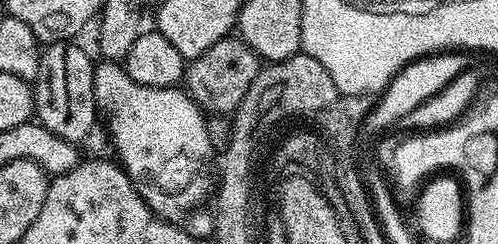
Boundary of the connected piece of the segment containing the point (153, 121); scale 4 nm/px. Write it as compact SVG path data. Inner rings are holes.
M101 60L94 65L93 87L97 113L103 119L103 126L105 122L109 129L109 138L117 149L116 157L121 169L133 181L139 196L143 196L153 214L166 222L177 224L187 219L202 205L200 202L208 194L210 197L215 186L215 150L213 154L213 138L209 135L208 124L205 123L206 111L198 106L188 92L177 86L155 88L131 80L124 65L117 60Z

